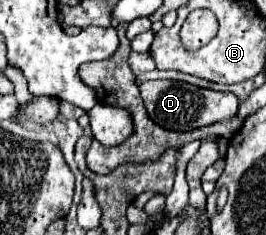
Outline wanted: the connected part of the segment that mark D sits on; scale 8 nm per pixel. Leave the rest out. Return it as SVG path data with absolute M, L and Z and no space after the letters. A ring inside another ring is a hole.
M143 81L139 85L143 105L147 109L147 115L165 129L175 131L191 131L201 125L211 125L221 119L231 119L237 115L239 103L233 93L219 93L209 89L199 89L189 83L179 81Z

